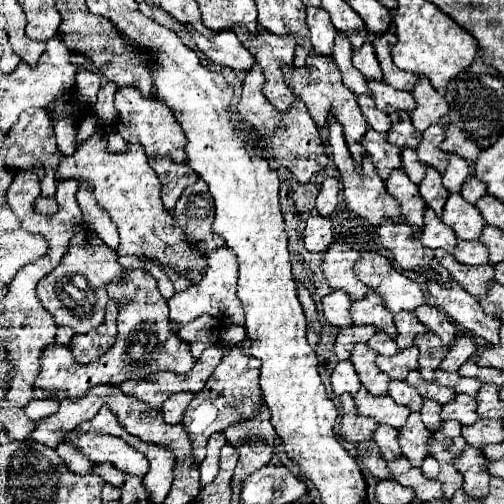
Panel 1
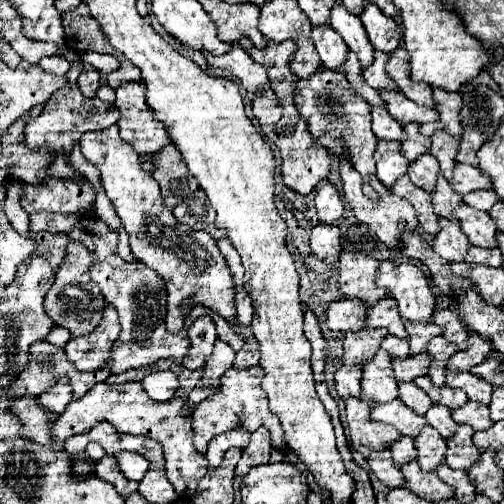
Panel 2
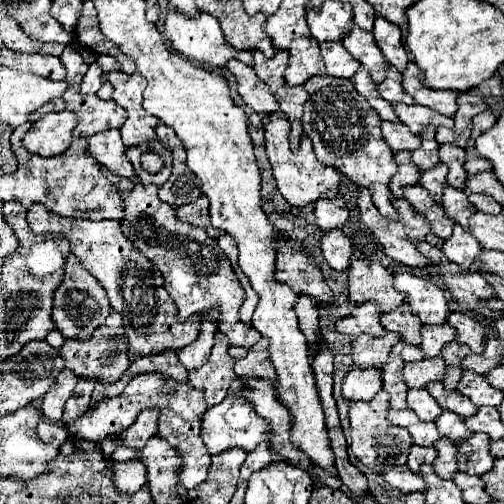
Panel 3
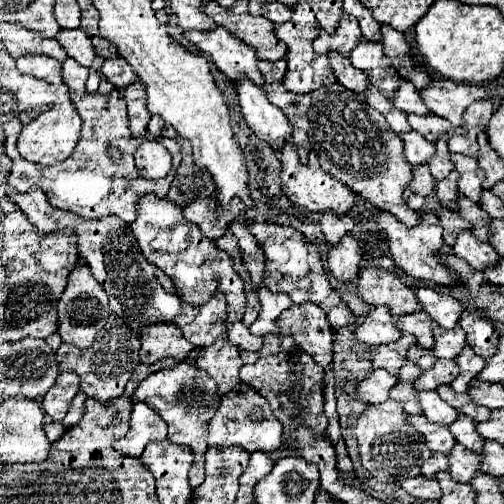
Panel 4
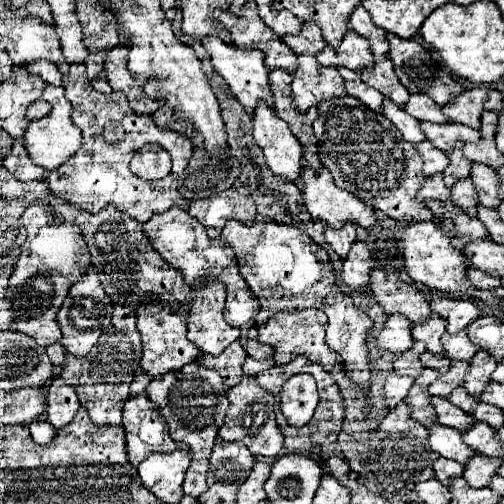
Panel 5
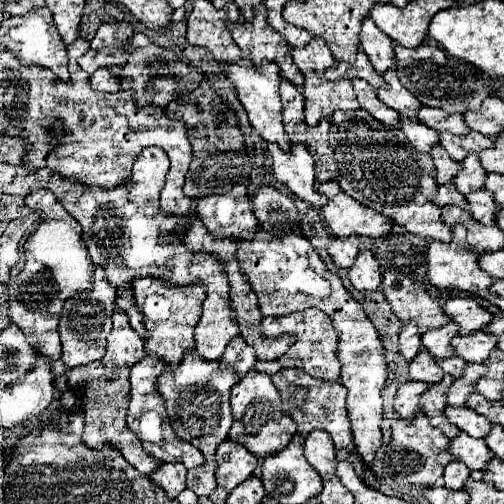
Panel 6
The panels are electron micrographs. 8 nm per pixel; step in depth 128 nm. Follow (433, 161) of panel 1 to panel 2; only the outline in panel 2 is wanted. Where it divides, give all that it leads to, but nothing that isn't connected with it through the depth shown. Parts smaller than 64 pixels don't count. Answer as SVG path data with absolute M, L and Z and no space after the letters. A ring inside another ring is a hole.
M444 130L432 134L430 154L440 162L440 170L446 180L452 178L452 168L456 164L456 160L454 160L456 152L458 152L458 138L446 134Z

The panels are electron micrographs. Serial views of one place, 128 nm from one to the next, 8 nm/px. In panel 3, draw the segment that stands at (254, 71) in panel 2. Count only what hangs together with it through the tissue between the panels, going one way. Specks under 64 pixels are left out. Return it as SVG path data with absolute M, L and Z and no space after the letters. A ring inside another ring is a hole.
M228 60L226 68L236 76L238 80L238 92L244 98L244 102L254 108L258 114L272 114L278 112L278 102L274 100L270 88L260 80L252 66L246 66L240 60Z

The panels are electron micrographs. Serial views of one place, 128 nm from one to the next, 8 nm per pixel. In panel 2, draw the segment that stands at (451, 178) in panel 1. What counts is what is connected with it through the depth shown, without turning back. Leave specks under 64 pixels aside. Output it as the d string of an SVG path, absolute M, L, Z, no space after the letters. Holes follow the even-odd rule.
M456 162L456 166L454 166L454 174L452 174L450 186L452 186L452 190L458 192L458 194L468 194L468 192L472 192L472 190L492 188L490 178L488 178L486 174L482 174L476 166L460 164L460 162Z

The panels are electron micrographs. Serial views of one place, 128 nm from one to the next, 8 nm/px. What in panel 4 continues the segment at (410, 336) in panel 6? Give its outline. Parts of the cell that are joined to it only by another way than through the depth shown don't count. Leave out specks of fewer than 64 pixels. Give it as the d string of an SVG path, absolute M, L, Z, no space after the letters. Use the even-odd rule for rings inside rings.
M388 306L370 308L364 322L354 330L354 338L368 346L396 342L400 338L400 332L394 326L394 318L390 316Z

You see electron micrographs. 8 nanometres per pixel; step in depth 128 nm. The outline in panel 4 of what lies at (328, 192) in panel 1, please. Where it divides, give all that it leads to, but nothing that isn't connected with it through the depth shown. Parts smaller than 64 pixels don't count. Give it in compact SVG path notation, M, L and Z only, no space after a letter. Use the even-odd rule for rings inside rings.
M322 212L320 226L322 226L324 238L330 244L338 244L340 238L352 230L352 218L350 218L350 214L336 216L336 212Z

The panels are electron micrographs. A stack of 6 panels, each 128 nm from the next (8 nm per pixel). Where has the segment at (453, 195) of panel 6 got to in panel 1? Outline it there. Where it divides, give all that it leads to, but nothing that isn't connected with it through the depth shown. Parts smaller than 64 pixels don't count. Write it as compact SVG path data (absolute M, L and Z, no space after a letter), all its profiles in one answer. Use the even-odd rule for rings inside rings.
M370 128L364 134L362 146L364 146L368 158L372 160L374 168L376 168L376 174L380 178L386 180L388 174L390 174L390 170L400 168L400 156L398 156L400 148L396 148L394 144L388 144L386 134L380 134L380 132L376 132L376 130Z

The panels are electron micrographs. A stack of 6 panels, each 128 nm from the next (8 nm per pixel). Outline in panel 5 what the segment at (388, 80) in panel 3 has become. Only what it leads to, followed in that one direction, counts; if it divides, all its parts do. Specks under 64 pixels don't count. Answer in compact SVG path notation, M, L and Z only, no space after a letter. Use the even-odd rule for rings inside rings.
M410 94L408 104L404 104L404 112L414 116L416 120L428 120L428 122L448 122L446 116L440 112L440 106L428 98L426 94Z

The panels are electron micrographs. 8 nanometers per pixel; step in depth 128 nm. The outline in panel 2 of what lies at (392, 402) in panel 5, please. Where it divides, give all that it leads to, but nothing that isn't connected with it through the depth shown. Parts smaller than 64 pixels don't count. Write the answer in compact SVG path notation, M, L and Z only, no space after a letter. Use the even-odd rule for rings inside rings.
M342 366L340 370L334 372L334 382L336 382L336 390L340 394L340 398L358 398L360 396L360 378L362 378L362 370L360 366L352 368L352 366Z

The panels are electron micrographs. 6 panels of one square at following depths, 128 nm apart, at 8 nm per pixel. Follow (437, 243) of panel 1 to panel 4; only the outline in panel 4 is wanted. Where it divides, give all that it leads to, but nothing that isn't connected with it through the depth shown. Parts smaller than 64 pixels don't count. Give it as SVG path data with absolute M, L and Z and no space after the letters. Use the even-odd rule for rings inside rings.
M472 230L460 232L452 250L454 250L454 256L466 260L474 270L482 270L490 264L496 264L500 258L500 254L492 248L492 244L474 238Z

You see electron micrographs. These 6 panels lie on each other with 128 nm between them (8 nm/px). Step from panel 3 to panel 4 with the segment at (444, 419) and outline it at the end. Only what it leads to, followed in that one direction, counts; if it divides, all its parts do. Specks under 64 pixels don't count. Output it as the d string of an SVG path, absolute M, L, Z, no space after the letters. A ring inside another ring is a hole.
M458 416L458 420L454 420L448 430L452 432L452 436L464 444L466 448L470 448L472 452L480 452L482 450L482 436L476 434L474 428L474 420L470 420L468 416Z

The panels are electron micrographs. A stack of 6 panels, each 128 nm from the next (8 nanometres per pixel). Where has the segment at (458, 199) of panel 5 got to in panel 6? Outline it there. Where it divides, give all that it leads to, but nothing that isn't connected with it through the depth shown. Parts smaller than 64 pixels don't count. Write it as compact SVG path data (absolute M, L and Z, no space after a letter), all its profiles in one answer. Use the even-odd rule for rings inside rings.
M476 190L476 192L470 192L468 196L464 196L468 200L468 206L470 206L470 214L482 222L484 226L490 226L492 220L494 220L494 214L498 212L498 206L494 204L492 200L492 194L486 192L486 190Z

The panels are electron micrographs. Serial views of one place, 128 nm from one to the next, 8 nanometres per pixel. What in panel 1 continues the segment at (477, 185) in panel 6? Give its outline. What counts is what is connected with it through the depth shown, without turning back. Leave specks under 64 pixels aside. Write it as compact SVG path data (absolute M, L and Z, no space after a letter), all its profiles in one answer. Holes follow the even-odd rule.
M392 112L390 120L392 120L392 128L386 134L388 140L392 144L396 144L398 148L416 148L422 134L418 134L416 128L412 126L410 114L408 112Z

